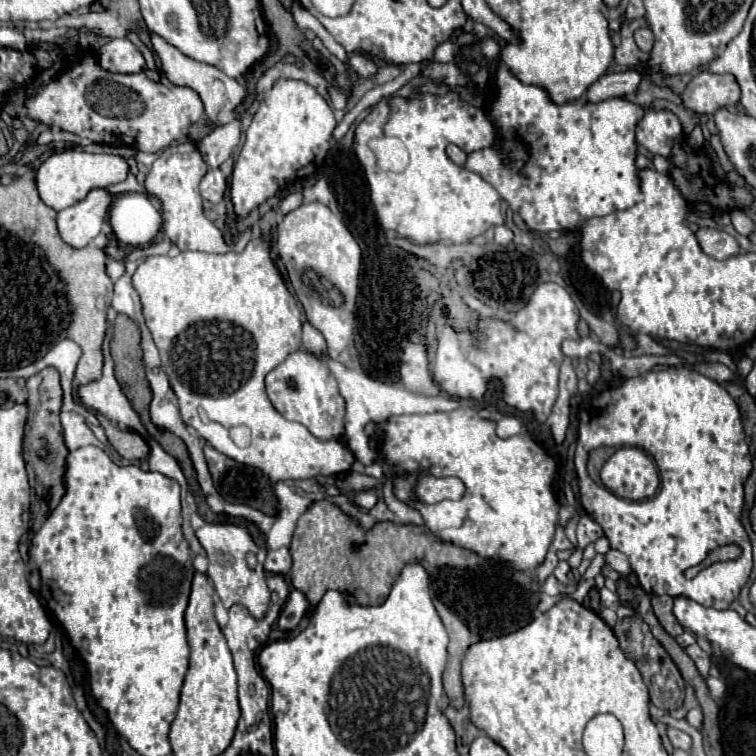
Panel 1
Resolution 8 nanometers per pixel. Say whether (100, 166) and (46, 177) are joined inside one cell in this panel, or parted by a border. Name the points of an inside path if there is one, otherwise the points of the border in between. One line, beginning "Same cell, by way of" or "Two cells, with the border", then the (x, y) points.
Same cell, by way of (75, 167)

